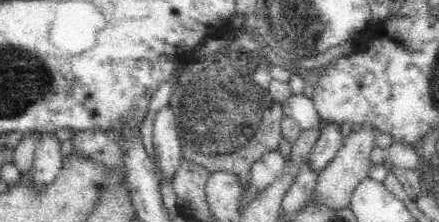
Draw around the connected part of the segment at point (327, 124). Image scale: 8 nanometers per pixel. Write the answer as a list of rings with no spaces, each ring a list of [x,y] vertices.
[[[322,120],[319,139],[308,154],[313,170],[321,172],[328,167],[342,146],[344,137],[345,135],[341,133],[340,124],[337,121]]]

